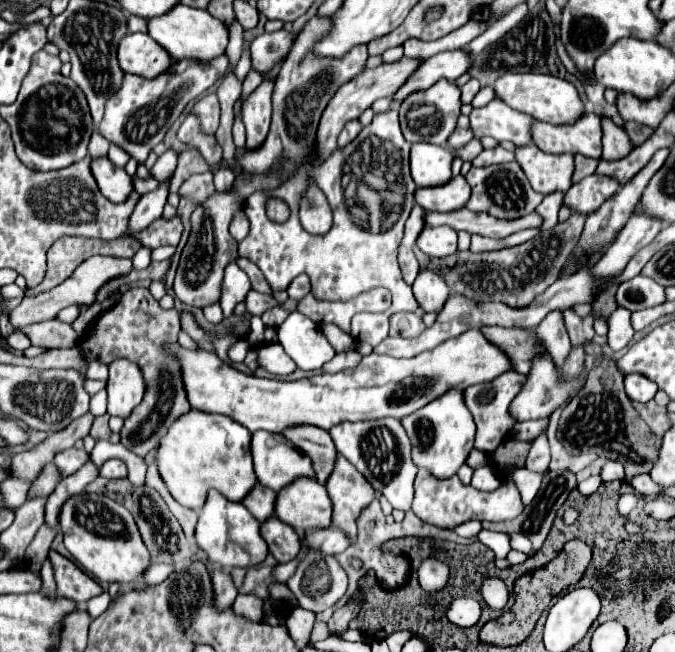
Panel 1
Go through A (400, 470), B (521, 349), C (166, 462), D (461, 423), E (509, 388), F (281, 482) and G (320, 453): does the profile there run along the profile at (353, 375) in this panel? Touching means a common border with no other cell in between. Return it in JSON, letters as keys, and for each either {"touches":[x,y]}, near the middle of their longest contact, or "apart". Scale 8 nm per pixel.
{"A":{"touches":[365,420]},"B":{"touches":[496,346]},"C":{"touches":[224,415]},"D":{"touches":[431,400]},"E":{"touches":[487,381]},"F":{"touches":[268,432]},"G":{"touches":[306,426]}}

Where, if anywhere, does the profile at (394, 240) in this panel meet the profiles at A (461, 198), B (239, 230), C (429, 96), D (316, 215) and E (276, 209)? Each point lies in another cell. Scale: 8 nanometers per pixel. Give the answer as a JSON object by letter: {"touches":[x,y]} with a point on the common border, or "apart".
{"A":{"touches":[414,195]},"B":{"touches":[249,230]},"C":{"touches":[400,126]},"D":{"touches":[327,203]},"E":{"touches":[282,221]}}

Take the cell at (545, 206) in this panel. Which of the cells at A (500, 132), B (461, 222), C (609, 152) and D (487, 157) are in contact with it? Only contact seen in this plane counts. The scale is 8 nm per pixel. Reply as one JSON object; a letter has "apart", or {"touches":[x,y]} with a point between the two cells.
{"A":"apart","B":{"touches":[540,217]},"C":"apart","D":"apart"}

